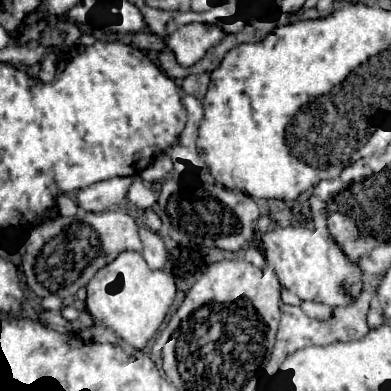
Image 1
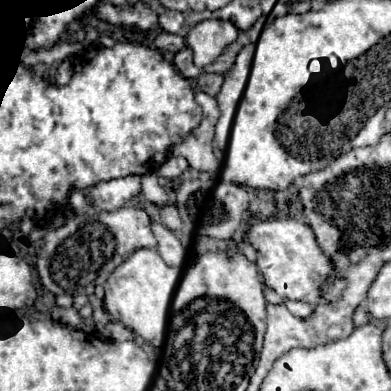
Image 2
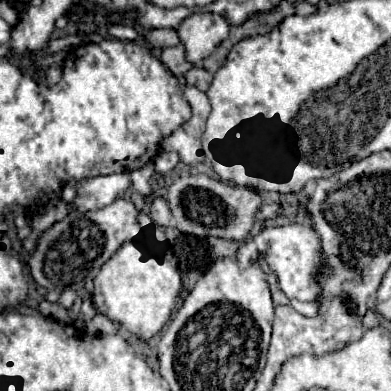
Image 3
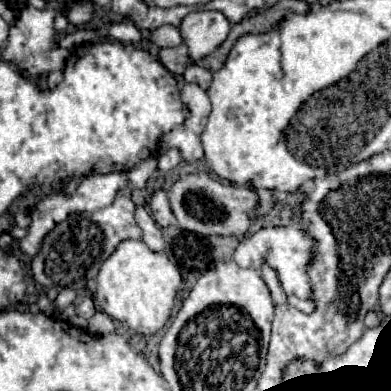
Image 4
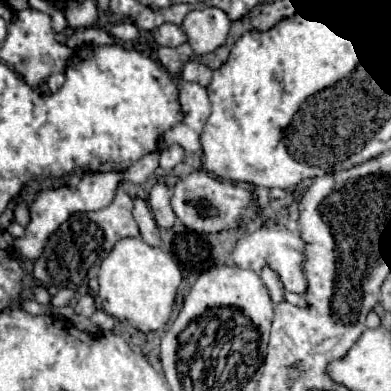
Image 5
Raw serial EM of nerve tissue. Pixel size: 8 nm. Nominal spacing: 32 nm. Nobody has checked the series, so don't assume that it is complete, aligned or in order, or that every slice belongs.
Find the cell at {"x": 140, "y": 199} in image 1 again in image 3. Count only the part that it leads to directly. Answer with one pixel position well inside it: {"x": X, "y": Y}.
{"x": 141, "y": 178}

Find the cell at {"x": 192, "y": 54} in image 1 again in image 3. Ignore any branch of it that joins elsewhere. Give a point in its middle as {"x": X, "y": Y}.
{"x": 202, "y": 34}

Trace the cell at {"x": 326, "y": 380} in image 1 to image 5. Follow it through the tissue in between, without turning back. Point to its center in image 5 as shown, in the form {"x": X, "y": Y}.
{"x": 372, "y": 368}

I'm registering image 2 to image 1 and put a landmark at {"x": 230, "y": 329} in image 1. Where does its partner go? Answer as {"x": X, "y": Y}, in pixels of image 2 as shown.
{"x": 217, "y": 330}

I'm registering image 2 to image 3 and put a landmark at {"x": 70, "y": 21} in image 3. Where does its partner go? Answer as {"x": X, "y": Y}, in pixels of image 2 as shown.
{"x": 82, "y": 25}

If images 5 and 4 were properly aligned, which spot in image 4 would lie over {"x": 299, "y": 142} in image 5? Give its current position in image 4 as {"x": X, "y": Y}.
{"x": 299, "y": 142}

